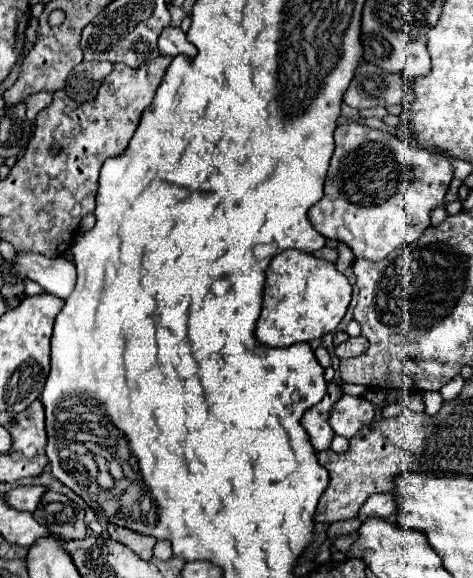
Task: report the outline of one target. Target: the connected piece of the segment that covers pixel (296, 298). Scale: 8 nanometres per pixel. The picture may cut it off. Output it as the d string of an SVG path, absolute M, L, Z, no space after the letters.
M284 250L276 254L266 270L266 284L264 284L264 304L260 318L256 322L256 338L266 346L292 346L296 342L310 342L322 338L324 334L336 330L340 320L344 318L348 304L352 298L352 286L348 278L338 272L332 262L314 258L312 254L304 254L300 250Z

